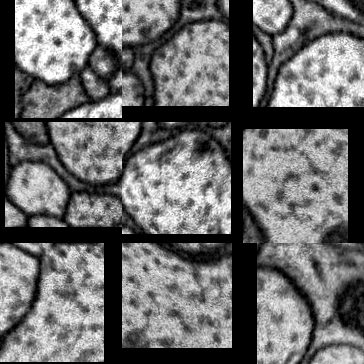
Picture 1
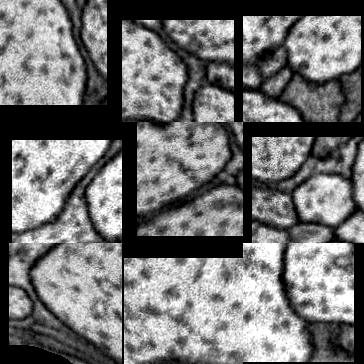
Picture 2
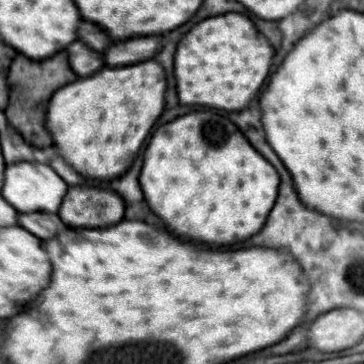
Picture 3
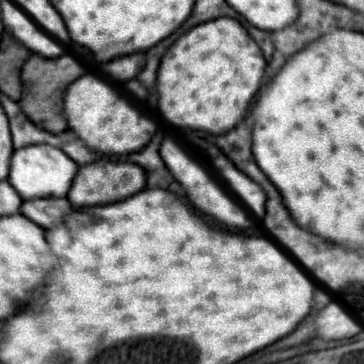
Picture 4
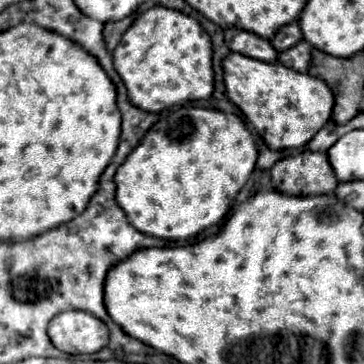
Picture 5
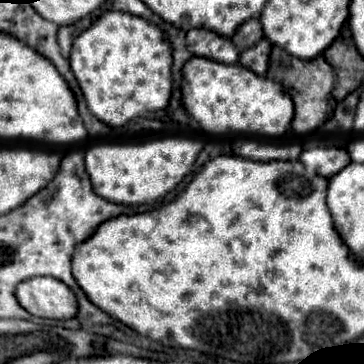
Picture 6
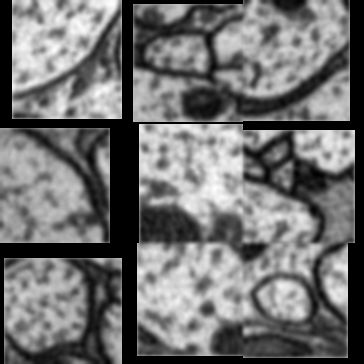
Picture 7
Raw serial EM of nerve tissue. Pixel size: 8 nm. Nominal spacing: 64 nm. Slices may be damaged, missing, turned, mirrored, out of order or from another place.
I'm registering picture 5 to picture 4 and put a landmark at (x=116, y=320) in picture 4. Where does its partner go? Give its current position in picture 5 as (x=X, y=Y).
(x=300, y=312)

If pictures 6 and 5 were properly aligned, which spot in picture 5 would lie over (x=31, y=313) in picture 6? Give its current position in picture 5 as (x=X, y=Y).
(x=69, y=352)

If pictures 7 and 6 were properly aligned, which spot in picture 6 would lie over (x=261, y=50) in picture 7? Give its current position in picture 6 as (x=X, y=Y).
(x=131, y=154)

